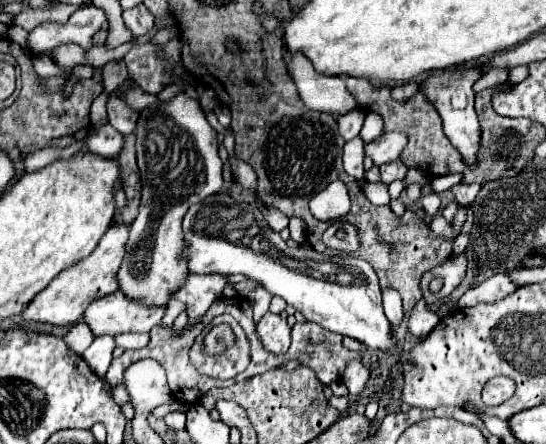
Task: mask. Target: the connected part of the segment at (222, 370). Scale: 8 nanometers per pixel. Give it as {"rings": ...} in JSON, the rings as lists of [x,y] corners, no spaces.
{"rings":[[[223,314],[223,322],[233,326],[237,344],[233,348],[225,350],[225,354],[221,354],[221,356],[203,356],[201,338],[197,338],[197,342],[193,344],[193,348],[189,352],[189,358],[201,374],[205,374],[209,378],[219,378],[219,380],[231,380],[249,366],[251,348],[249,348],[249,338],[247,338],[245,330],[231,315]]]}

